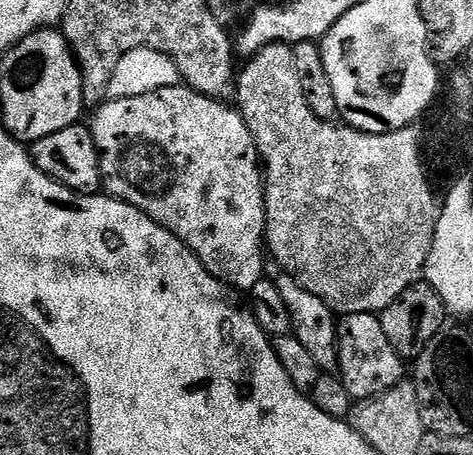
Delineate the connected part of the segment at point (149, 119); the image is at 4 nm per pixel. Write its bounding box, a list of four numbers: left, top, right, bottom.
[88,84,266,292]

